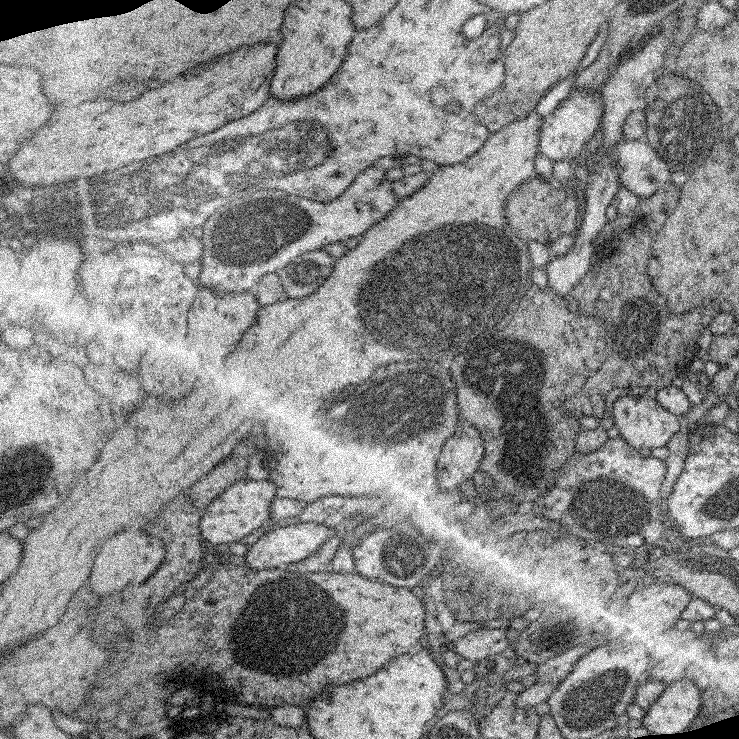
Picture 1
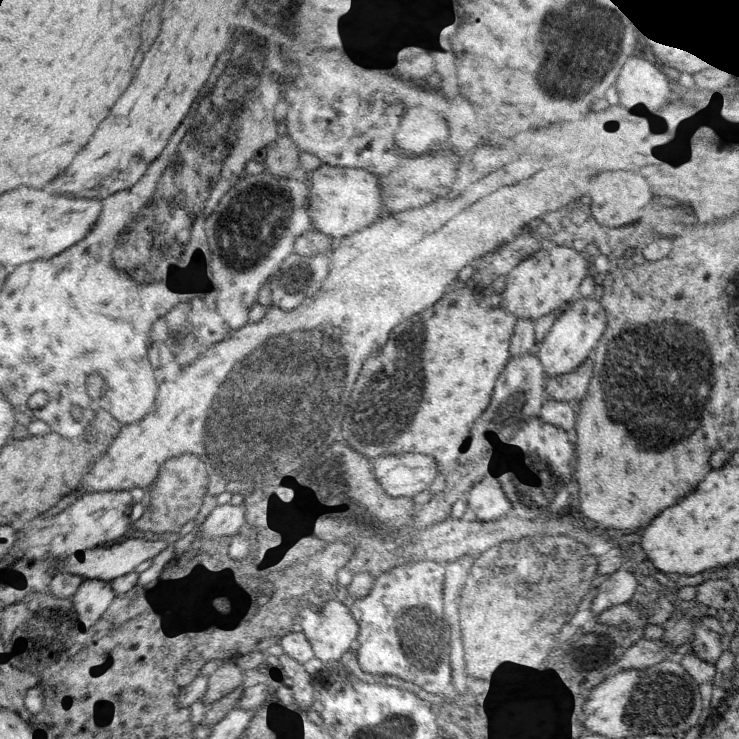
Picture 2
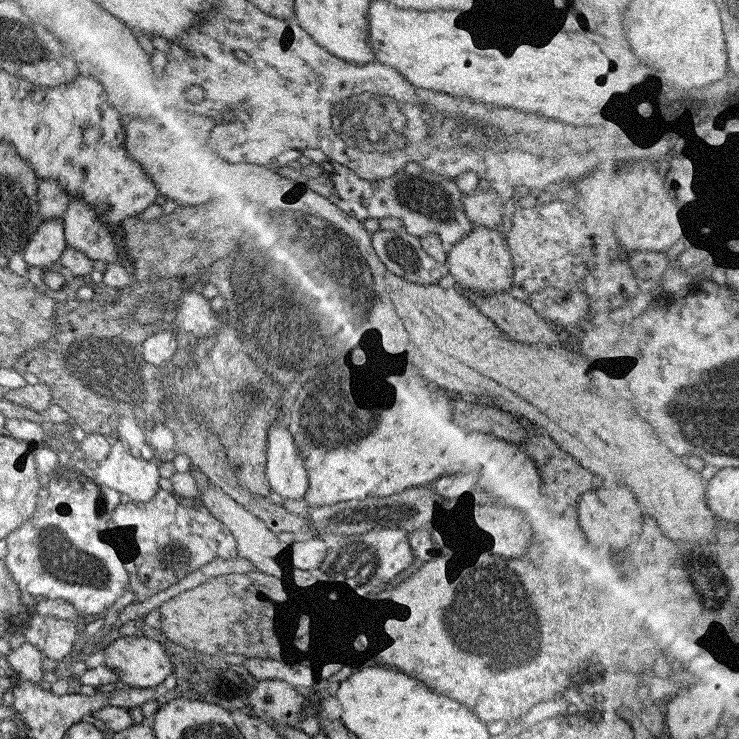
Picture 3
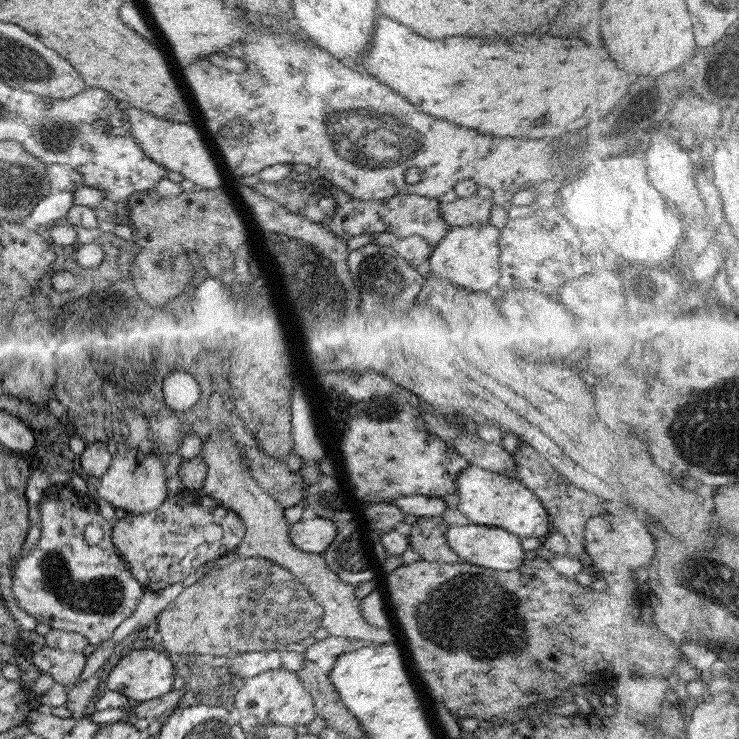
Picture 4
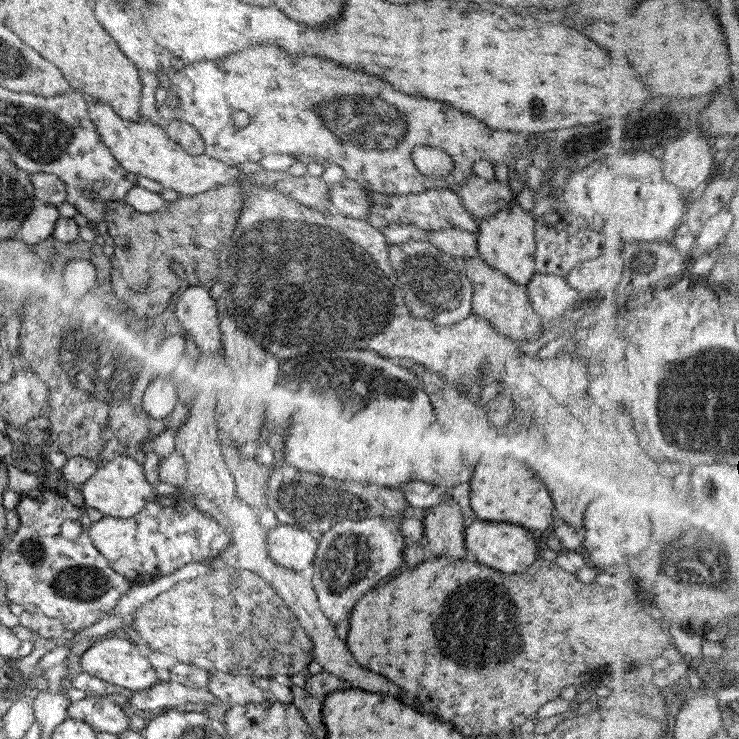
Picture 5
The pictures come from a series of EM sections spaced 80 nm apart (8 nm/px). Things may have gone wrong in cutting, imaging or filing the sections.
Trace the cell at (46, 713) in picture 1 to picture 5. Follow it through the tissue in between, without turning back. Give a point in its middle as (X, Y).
(701, 718)

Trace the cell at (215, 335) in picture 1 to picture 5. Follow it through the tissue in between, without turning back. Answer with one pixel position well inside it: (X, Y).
(509, 242)

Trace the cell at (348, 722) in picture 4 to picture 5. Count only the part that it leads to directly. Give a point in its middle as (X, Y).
(309, 709)

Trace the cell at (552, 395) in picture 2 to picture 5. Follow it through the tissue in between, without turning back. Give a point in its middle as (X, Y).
(443, 529)

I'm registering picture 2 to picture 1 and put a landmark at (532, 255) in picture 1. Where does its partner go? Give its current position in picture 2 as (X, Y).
(217, 489)

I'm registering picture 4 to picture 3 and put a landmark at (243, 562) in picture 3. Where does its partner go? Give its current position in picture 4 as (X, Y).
(250, 546)

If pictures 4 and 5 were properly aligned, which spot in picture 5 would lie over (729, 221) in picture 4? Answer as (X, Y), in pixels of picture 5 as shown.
(734, 208)

